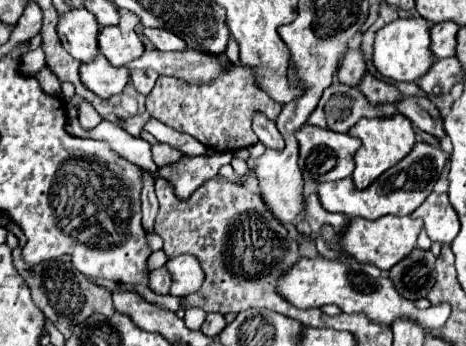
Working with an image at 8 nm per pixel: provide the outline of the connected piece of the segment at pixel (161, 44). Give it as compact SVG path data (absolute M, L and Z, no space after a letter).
M160 28L152 30L152 44L162 52L182 52L182 50L186 50L184 40L180 40L172 32L166 32L166 30L160 30Z

